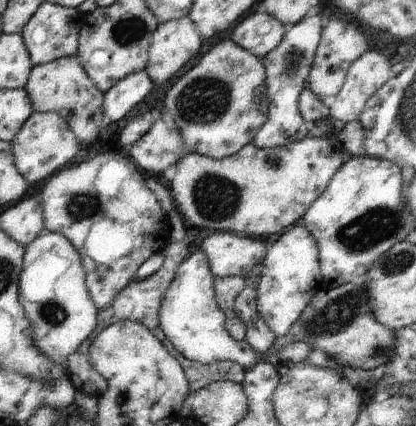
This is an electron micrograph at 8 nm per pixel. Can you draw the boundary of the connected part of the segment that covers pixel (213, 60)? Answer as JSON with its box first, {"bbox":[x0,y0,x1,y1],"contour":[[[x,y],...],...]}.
{"bbox":[164,40,268,160],"contour":[[[232,40],[220,42],[210,48],[200,62],[190,68],[182,78],[175,80],[166,94],[164,116],[182,134],[184,150],[212,159],[221,160],[237,154],[244,146],[253,144],[256,132],[268,119],[268,96],[266,96],[265,69],[260,59],[248,50],[237,46]]]}

